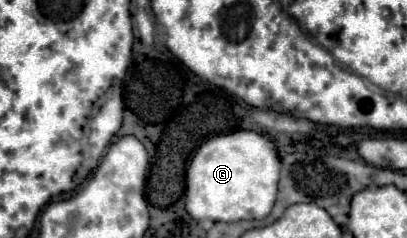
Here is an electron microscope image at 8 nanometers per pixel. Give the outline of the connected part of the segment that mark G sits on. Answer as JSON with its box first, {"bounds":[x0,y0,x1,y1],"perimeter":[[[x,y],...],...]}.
{"bounds":[185,130,279,220],"perimeter":[[[253,130],[214,135],[203,142],[186,171],[185,208],[195,220],[261,220],[273,208],[279,172],[279,152],[267,136]]]}

